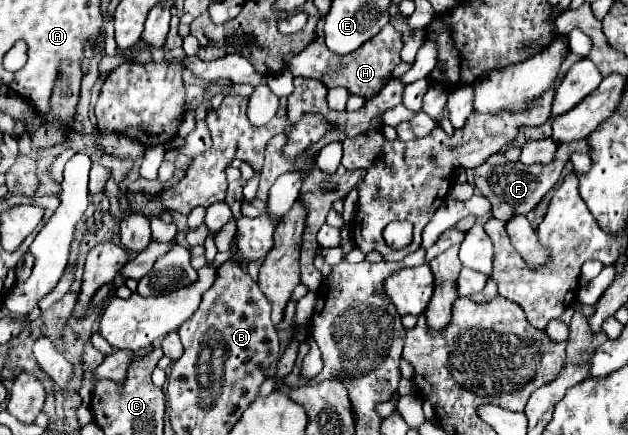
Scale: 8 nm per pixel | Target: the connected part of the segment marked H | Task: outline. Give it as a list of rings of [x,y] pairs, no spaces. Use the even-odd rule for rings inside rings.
[[[391,24],[385,26],[381,34],[377,34],[377,38],[371,38],[369,42],[365,42],[361,50],[355,50],[353,54],[347,54],[347,56],[337,56],[329,52],[323,38],[315,38],[301,54],[297,54],[297,58],[293,58],[293,62],[289,62],[289,72],[301,78],[317,78],[327,88],[343,86],[349,90],[349,94],[357,94],[357,96],[363,96],[365,100],[371,100],[389,82],[393,68],[401,62],[399,58],[401,48],[403,48],[401,36],[393,30]]]

